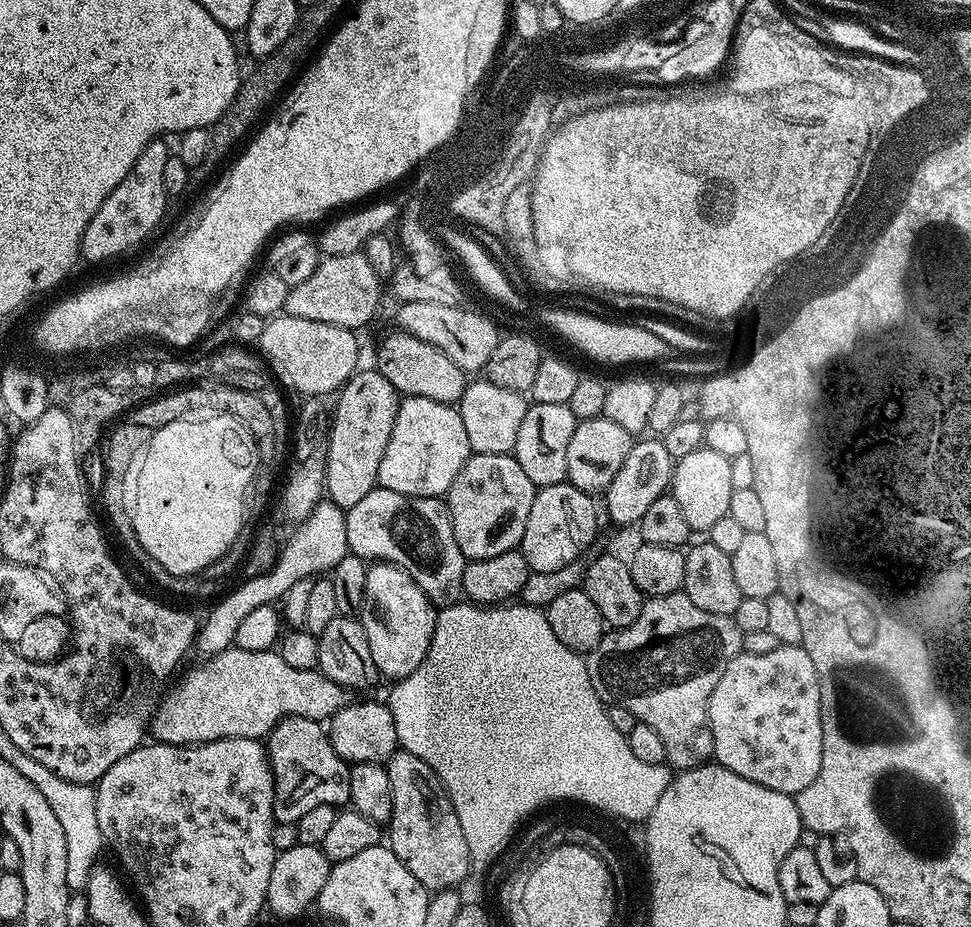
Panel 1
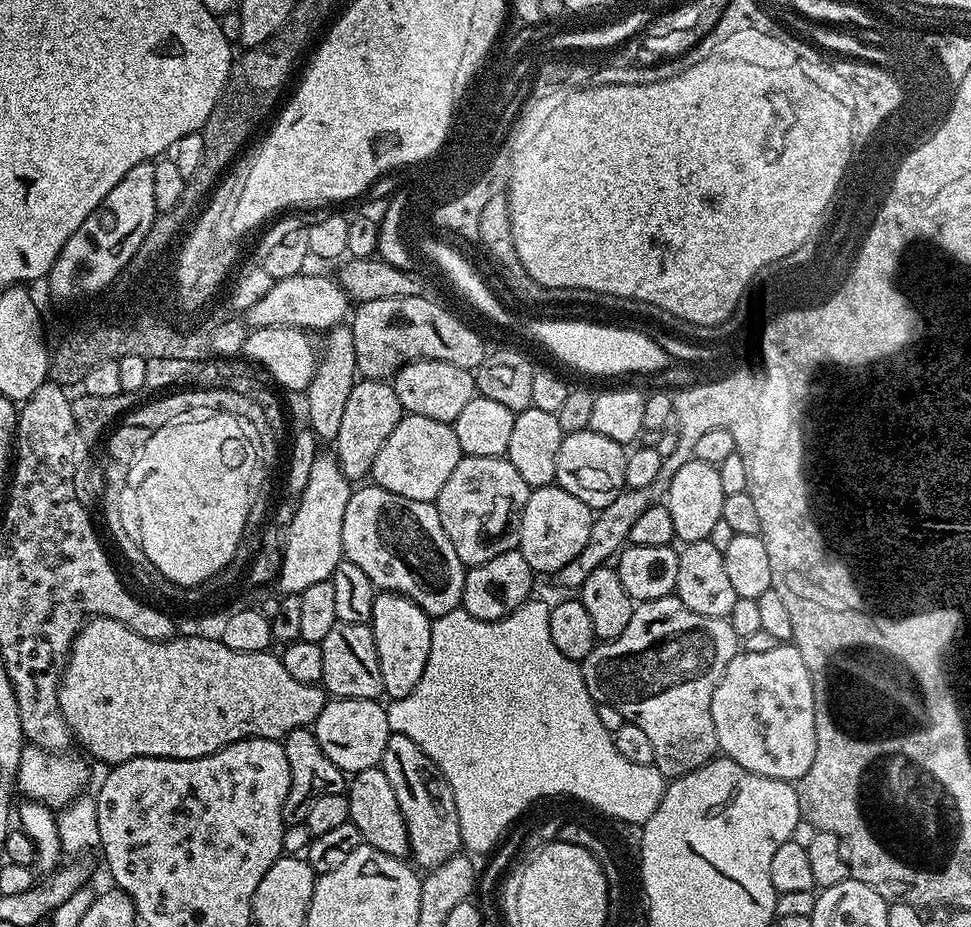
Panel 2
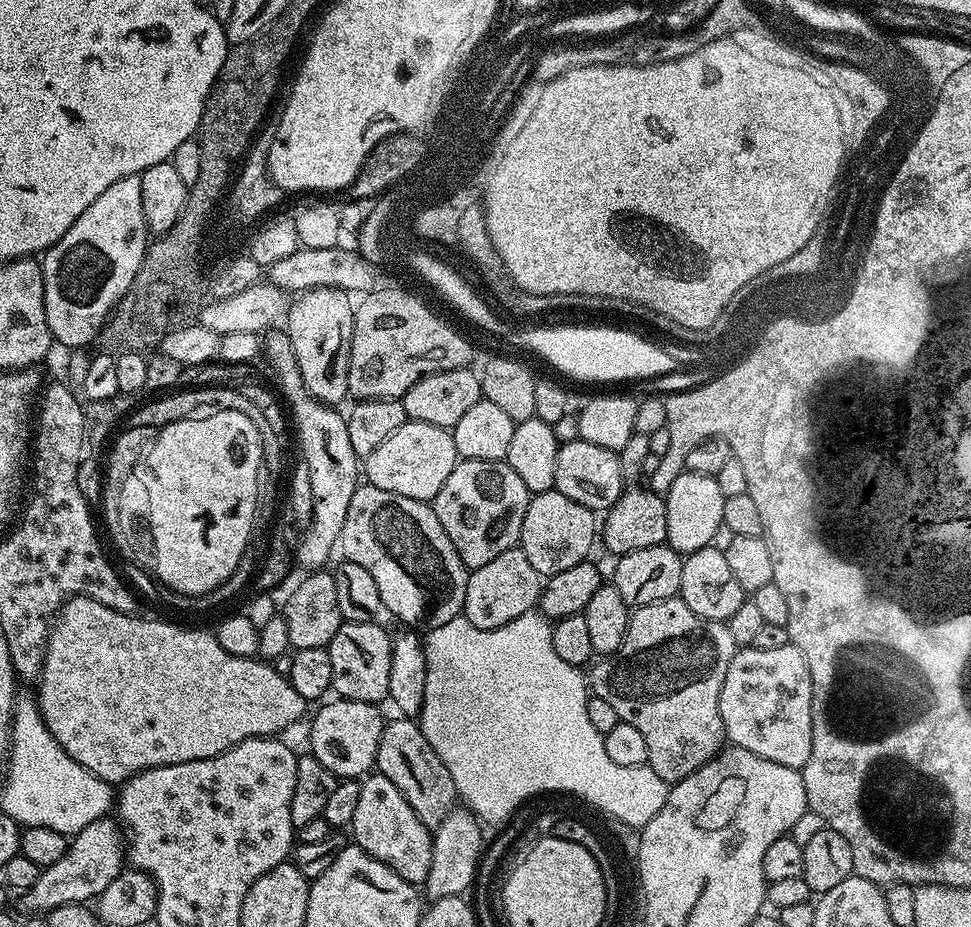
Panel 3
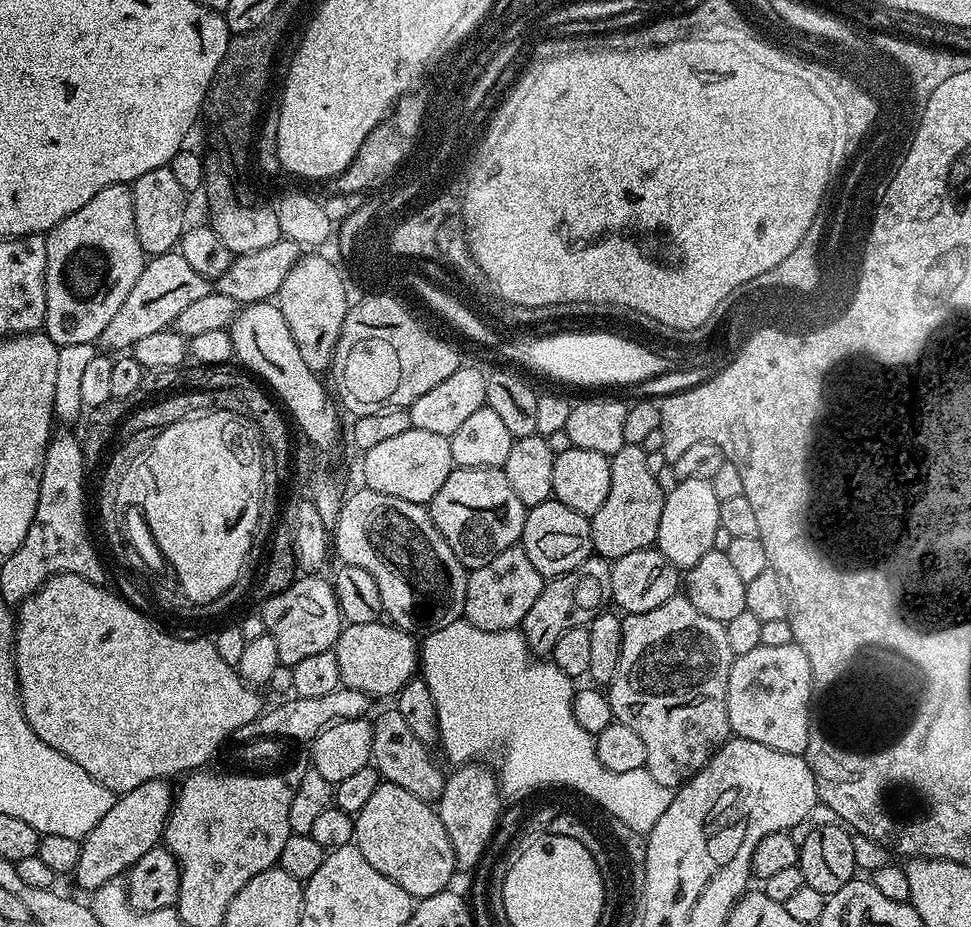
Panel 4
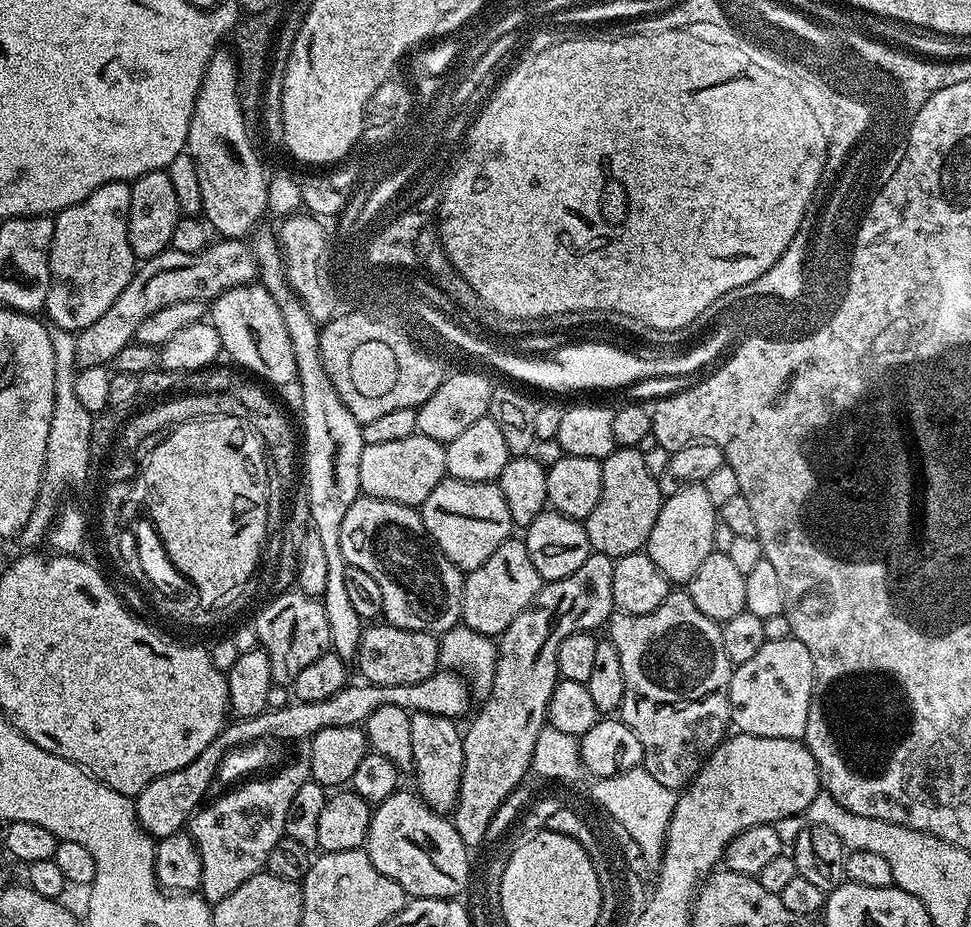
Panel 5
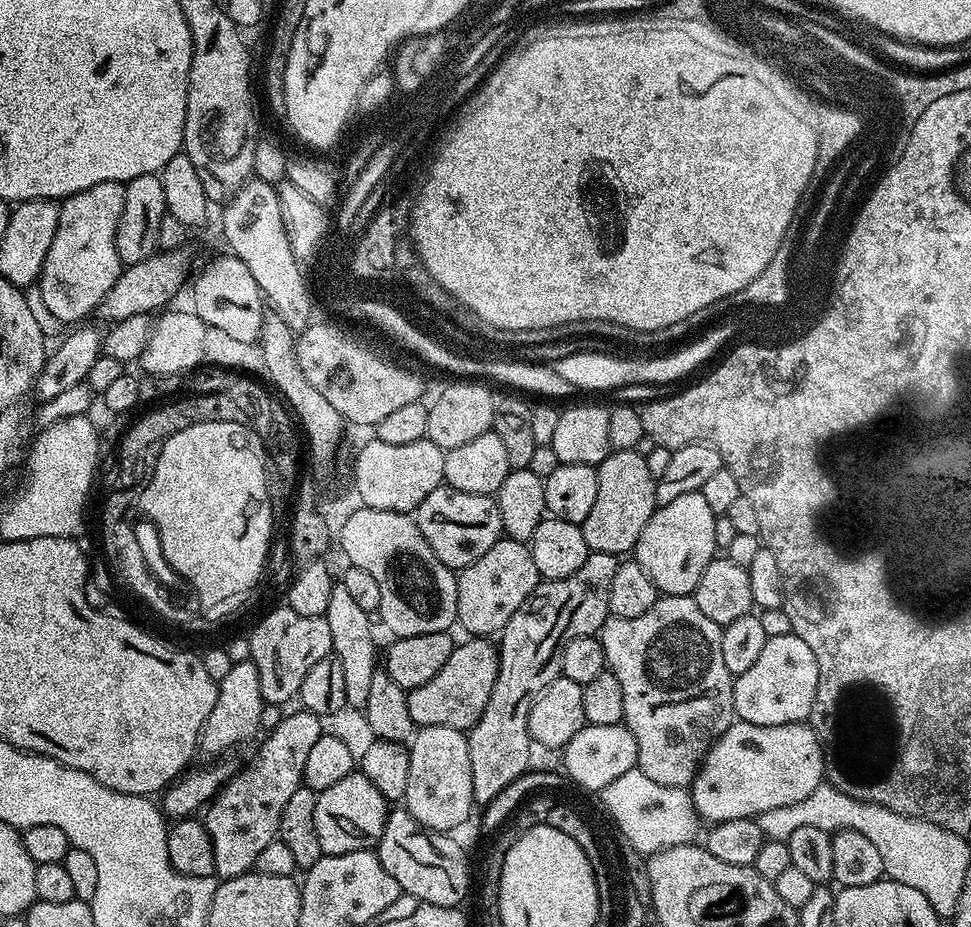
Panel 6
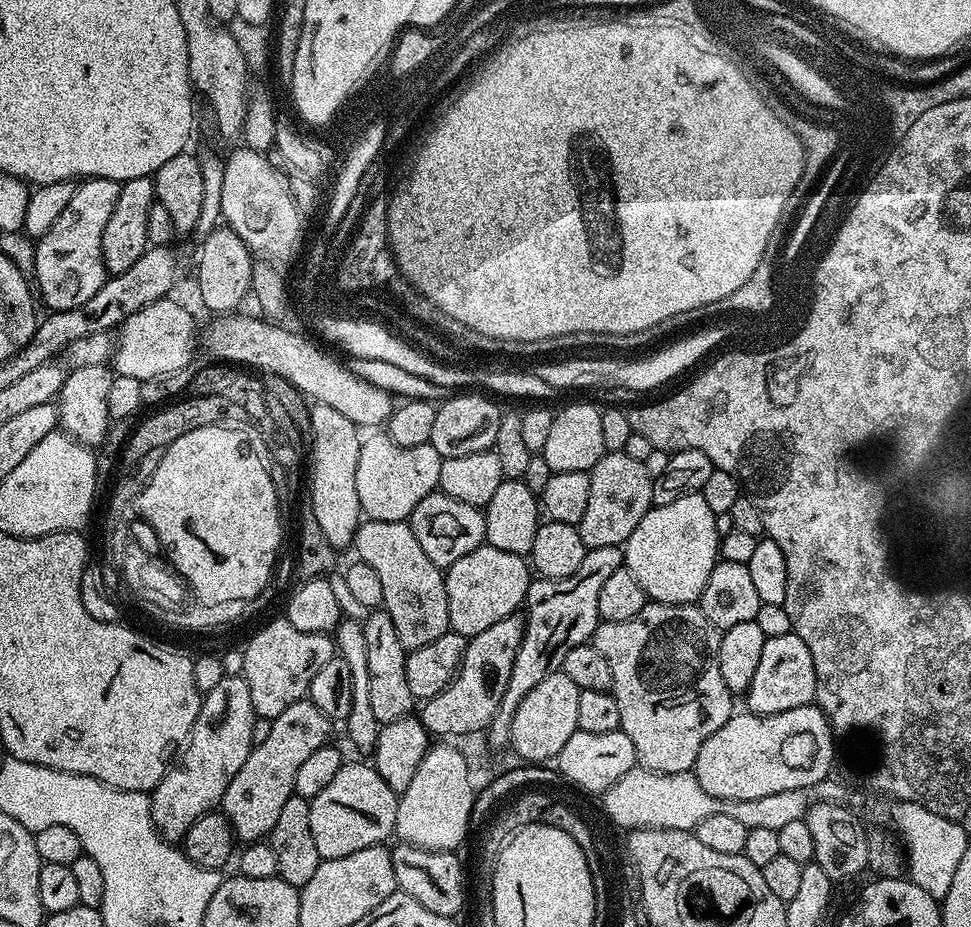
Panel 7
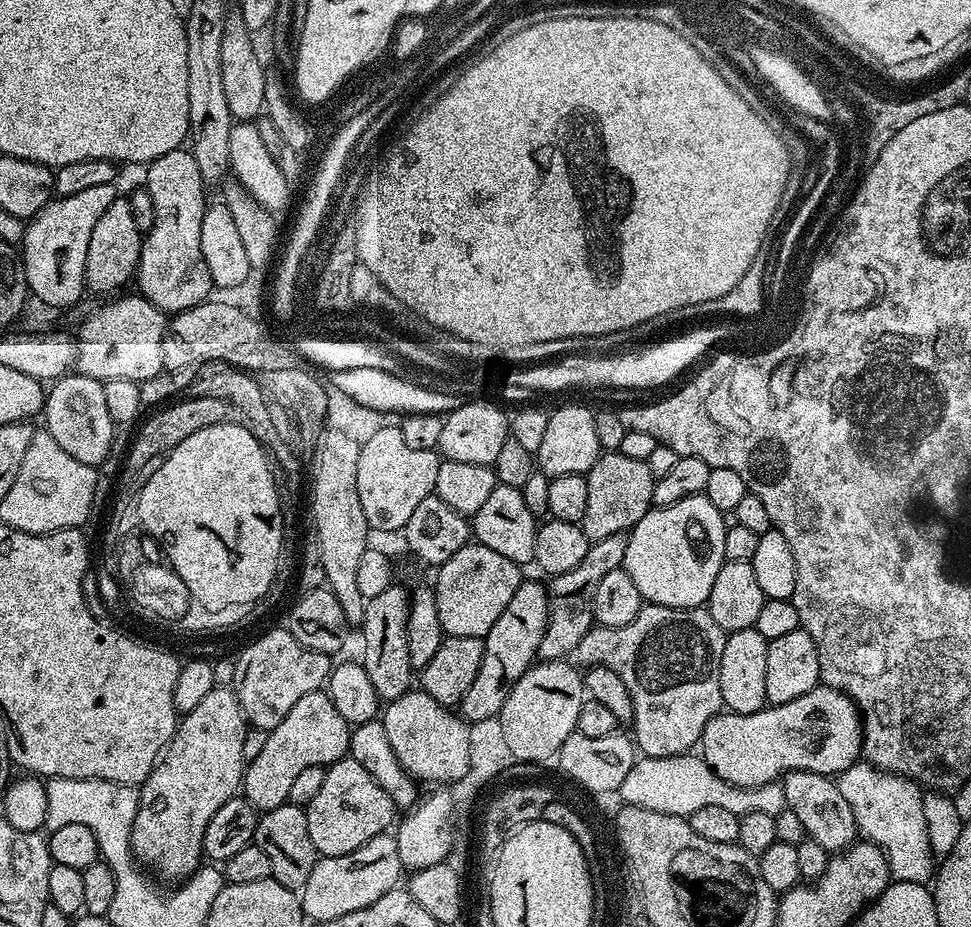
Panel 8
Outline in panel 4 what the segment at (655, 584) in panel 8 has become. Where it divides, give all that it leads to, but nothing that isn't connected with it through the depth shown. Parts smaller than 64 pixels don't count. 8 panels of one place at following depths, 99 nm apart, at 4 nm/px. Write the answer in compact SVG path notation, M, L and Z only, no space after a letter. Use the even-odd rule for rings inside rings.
M690 478L689 480L673 483L673 485L672 489L670 487L667 489L664 498L662 522L658 522L655 547L659 548L662 554L666 554L666 558L670 558L670 562L675 568L687 570L694 566L694 562L698 562L698 558L702 558L702 554L713 551L714 534L717 533L720 527L718 522L720 500L715 496L714 486L710 480Z

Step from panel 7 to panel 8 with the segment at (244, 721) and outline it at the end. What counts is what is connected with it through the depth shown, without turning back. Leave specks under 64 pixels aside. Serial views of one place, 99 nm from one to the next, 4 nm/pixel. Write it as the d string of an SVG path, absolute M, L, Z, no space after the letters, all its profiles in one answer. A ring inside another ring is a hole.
M231 687L212 688L210 694L206 694L206 698L198 702L198 706L194 706L194 710L183 713L166 751L156 761L156 767L144 783L139 785L140 801L132 827L132 852L141 865L148 867L149 864L154 871L160 872L161 881L183 882L201 867L204 856L202 838L206 834L210 818L214 818L222 802L241 791L246 767L242 746L246 742L249 727L242 714L242 706L238 706L238 698Z

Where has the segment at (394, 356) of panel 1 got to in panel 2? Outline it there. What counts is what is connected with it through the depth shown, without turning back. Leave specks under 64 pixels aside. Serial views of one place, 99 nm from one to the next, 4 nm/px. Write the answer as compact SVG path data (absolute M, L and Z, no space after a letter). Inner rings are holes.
M412 360L396 371L390 383L407 415L434 418L443 424L455 422L458 414L462 414L466 402L478 395L476 377L469 369L441 360Z

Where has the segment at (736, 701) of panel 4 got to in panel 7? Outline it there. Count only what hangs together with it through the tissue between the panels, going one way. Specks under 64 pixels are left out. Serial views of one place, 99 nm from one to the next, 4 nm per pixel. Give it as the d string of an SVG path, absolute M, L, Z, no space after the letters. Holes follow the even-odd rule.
M793 631L767 637L762 646L762 655L758 657L754 682L750 682L746 693L747 711L753 712L755 716L782 714L782 710L794 710L798 706L811 704L815 698L814 658L810 658L806 642L802 642L802 638L798 638L798 634Z

